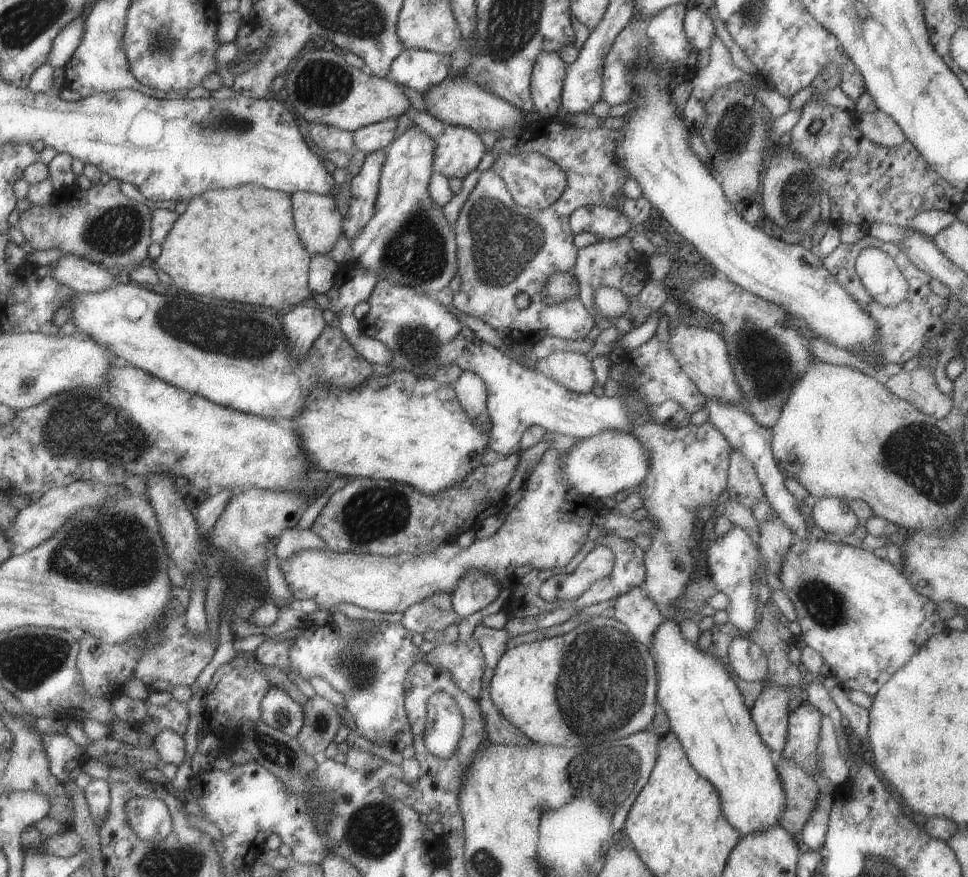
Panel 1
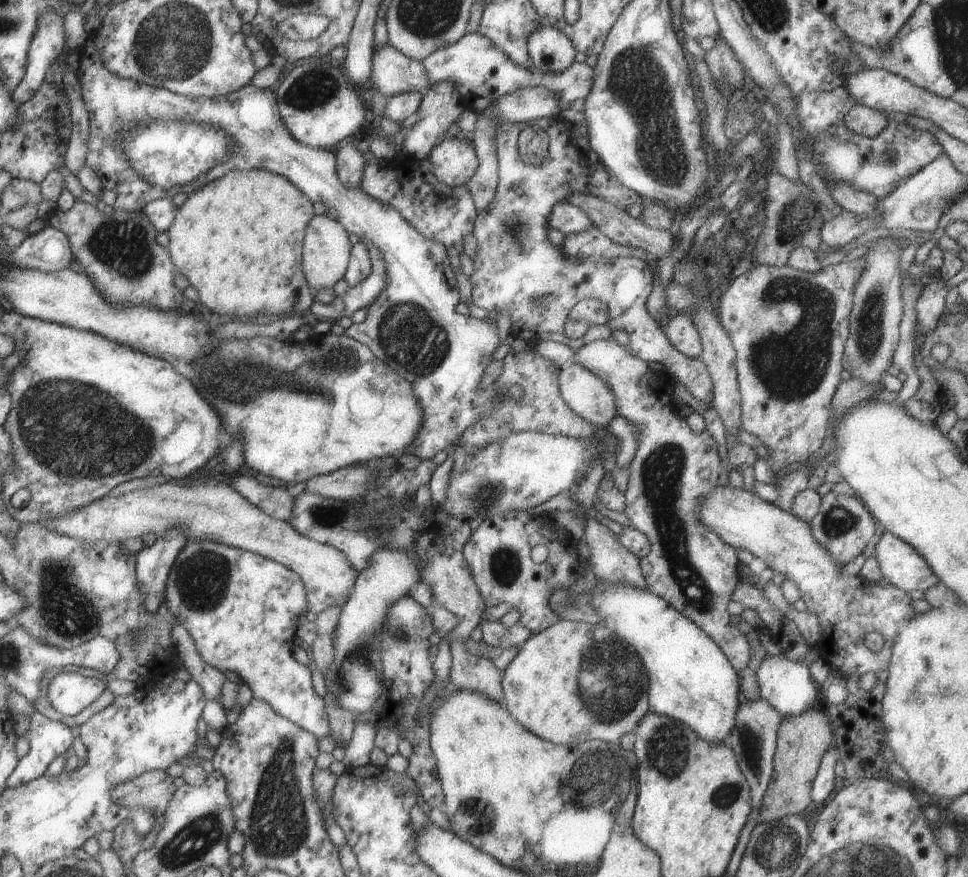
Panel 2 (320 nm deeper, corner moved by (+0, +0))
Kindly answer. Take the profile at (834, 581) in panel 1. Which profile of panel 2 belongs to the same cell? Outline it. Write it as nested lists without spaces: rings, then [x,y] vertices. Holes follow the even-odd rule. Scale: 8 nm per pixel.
[[[730,484],[715,485],[698,502],[694,513],[698,521],[725,544],[750,552],[762,559],[775,574],[783,574],[785,579],[795,583],[806,610],[820,622],[820,637],[814,645],[829,668],[839,670],[844,678],[847,675],[861,676],[867,671],[877,676],[879,670],[887,668],[893,646],[891,642],[895,642],[898,630],[916,615],[904,590],[889,584],[883,576],[879,581],[868,581],[859,575],[840,576],[843,565],[836,563],[811,536],[808,523],[743,488],[736,489]],[[869,632],[878,632],[883,638],[883,645],[877,652],[863,644],[863,636]]]

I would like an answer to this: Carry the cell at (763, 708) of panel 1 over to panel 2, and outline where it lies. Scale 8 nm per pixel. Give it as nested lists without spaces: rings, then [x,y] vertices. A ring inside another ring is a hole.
[[[765,655],[756,670],[760,696],[767,699],[773,709],[783,717],[801,714],[817,700],[817,684],[803,663],[789,661],[784,655]]]

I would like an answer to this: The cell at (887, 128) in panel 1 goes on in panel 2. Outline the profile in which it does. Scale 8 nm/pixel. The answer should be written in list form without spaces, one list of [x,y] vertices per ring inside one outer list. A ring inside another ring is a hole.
[[[855,103],[844,116],[843,125],[864,137],[876,137],[887,124],[889,116],[882,112]]]

